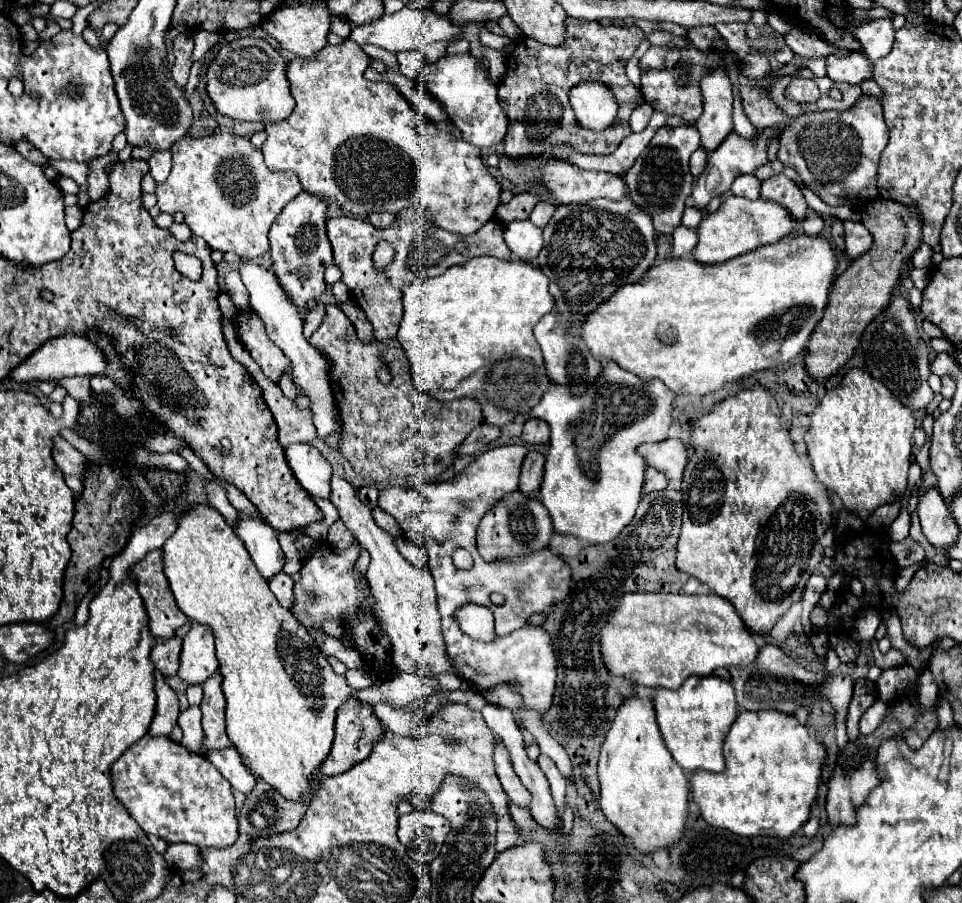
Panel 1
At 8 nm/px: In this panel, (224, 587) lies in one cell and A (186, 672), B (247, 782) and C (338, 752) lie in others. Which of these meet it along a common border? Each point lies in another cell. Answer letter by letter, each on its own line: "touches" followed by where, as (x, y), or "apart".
A: touches (214, 640)
B: touches (244, 763)
C: touches (334, 735)

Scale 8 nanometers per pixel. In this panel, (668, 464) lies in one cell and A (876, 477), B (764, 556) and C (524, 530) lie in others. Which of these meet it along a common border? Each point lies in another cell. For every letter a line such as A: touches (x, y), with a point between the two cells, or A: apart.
A: apart
B: touches (687, 463)
C: apart

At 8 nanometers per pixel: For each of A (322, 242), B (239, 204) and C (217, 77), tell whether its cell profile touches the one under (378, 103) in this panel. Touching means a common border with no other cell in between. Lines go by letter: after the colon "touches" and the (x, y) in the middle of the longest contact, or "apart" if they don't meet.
A: touches (315, 193)
B: touches (280, 170)
C: touches (291, 95)

